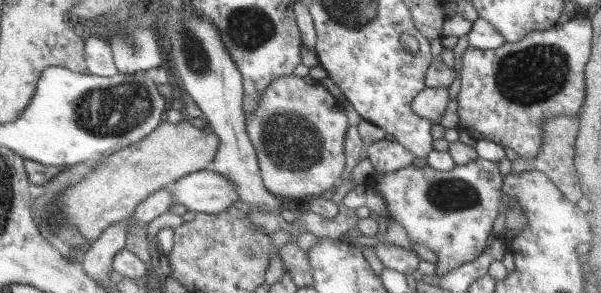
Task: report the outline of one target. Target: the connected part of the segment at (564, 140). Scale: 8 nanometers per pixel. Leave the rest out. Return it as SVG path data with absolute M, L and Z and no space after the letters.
M561 115L561 117L553 117L541 123L541 131L543 131L543 139L541 139L541 147L535 153L535 157L519 157L511 163L511 175L519 175L519 173L527 173L527 171L541 171L547 175L547 179L551 179L551 183L559 189L559 193L563 195L563 199L571 201L571 203L581 203L581 189L579 189L579 175L575 169L575 137L577 137L577 115Z

